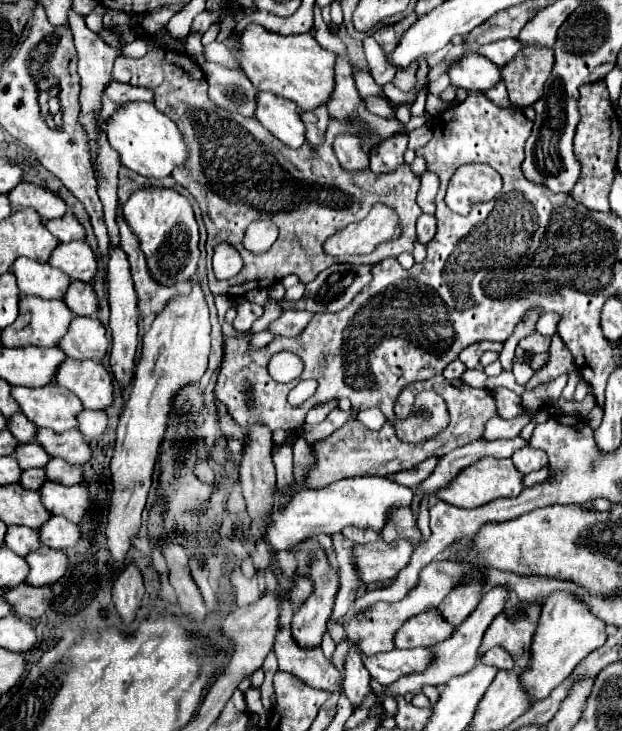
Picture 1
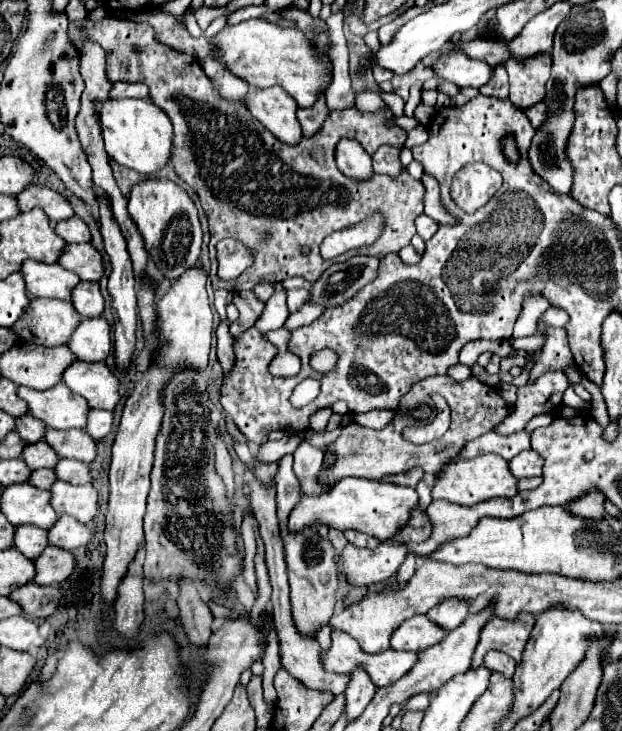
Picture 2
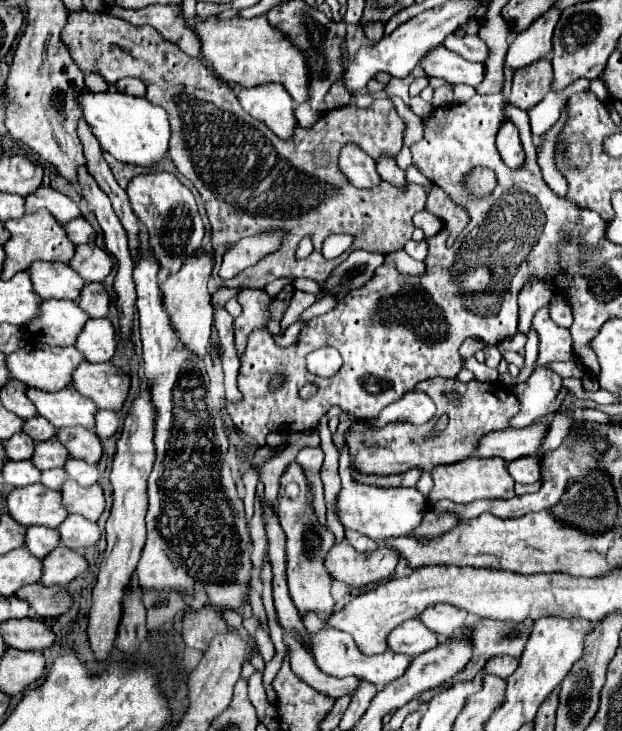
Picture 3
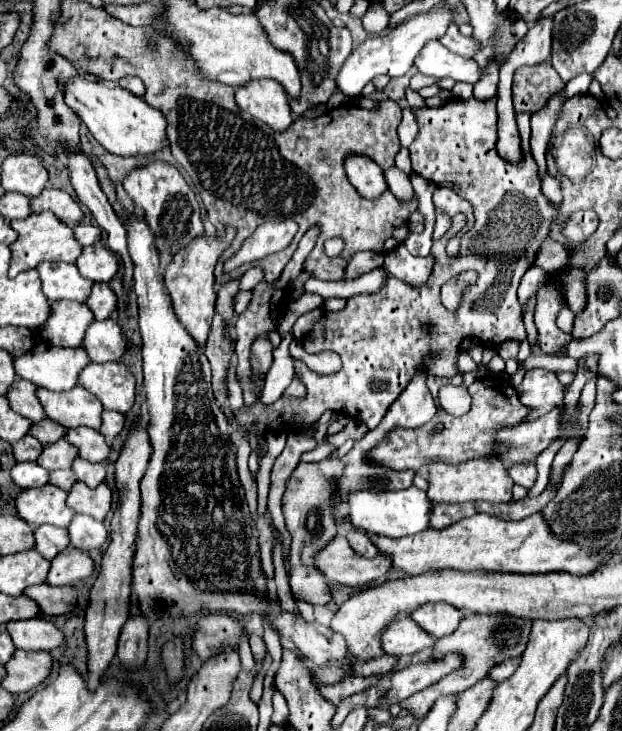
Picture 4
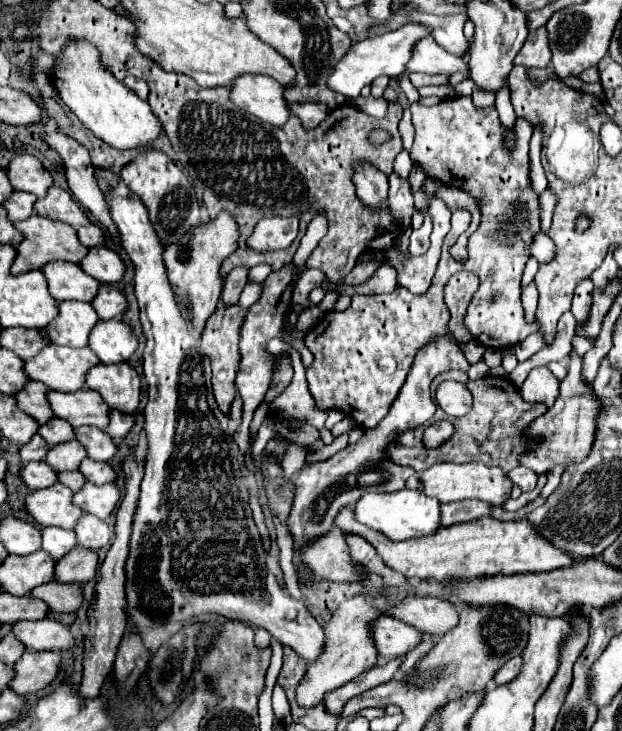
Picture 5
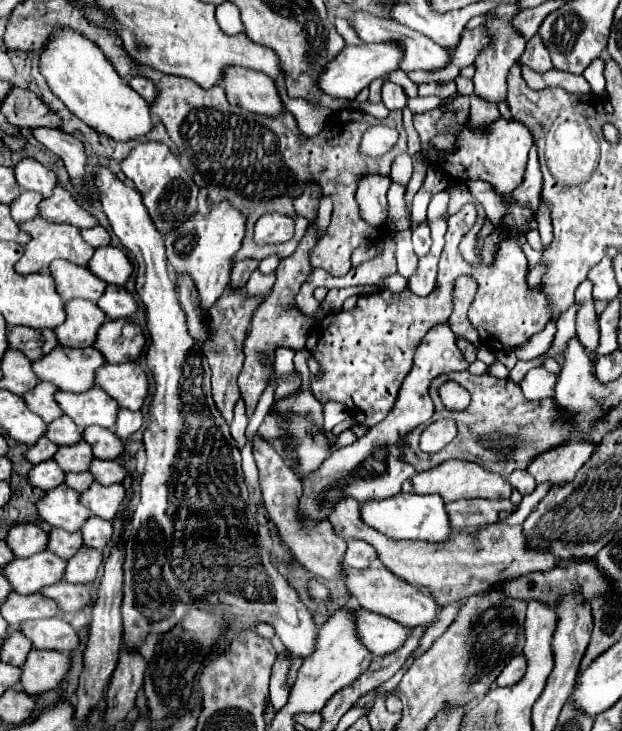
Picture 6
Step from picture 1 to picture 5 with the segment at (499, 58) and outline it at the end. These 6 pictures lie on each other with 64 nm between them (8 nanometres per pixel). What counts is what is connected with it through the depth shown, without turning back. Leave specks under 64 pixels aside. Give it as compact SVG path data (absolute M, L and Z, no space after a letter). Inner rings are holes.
M420 10L410 12L412 22L430 26L434 40L456 56L466 56L470 48L470 42L463 33L463 26L468 19L466 12L448 15L424 14Z

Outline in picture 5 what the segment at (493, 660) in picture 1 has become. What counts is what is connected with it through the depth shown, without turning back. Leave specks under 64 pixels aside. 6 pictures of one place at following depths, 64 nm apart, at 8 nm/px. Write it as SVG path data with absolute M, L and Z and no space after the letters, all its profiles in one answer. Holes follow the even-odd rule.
M514 656L512 660L508 660L508 662L506 662L498 672L496 672L494 682L496 682L498 686L500 686L500 684L508 684L510 680L516 678L520 666L522 666L522 658L520 658L520 656Z

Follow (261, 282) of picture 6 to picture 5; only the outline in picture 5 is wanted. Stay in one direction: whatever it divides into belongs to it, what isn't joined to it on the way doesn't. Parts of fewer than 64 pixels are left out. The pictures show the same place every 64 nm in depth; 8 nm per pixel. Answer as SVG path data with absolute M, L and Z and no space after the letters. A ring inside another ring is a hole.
M246 284L244 292L240 294L240 300L238 300L240 308L250 308L260 298L260 288L262 288L260 284Z

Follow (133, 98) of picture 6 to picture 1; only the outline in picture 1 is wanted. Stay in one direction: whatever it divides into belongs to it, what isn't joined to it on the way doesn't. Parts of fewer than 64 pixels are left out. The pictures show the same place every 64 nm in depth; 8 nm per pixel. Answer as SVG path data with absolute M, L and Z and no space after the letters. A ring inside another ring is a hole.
M132 102L120 108L112 114L106 126L110 144L120 152L122 166L146 176L162 180L174 172L178 166L188 164L188 146L184 144L182 132L176 128L176 124L156 110L154 104L148 102Z

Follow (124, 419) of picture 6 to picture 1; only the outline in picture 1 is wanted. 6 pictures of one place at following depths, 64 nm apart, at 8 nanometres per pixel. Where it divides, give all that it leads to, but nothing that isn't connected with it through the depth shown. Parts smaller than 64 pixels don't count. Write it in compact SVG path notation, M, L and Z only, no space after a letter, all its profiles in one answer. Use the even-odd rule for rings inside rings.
M82 410L80 416L76 416L76 420L78 420L78 430L84 438L100 436L108 424L106 412L102 410Z

